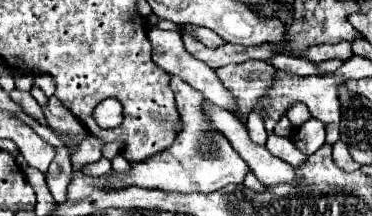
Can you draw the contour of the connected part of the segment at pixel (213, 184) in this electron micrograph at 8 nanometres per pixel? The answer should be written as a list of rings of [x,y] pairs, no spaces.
[[[178,76],[170,78],[170,88],[176,94],[176,106],[182,118],[182,132],[176,136],[174,144],[148,158],[146,162],[132,164],[132,172],[126,176],[120,176],[116,172],[110,172],[108,176],[102,176],[98,180],[98,186],[112,186],[112,188],[124,188],[124,186],[140,186],[140,188],[158,188],[168,192],[216,192],[224,188],[226,184],[242,184],[244,176],[250,172],[248,164],[240,158],[240,154],[228,144],[224,136],[220,136],[202,116],[202,96],[196,92],[190,84],[184,84]]]

